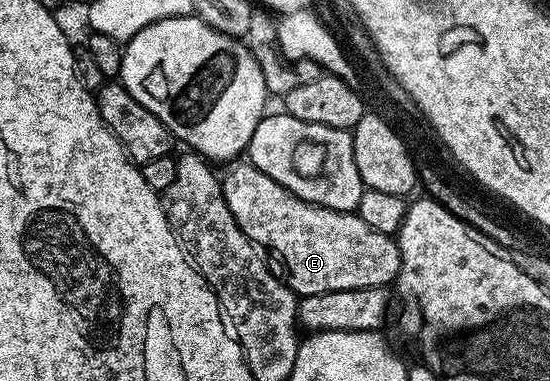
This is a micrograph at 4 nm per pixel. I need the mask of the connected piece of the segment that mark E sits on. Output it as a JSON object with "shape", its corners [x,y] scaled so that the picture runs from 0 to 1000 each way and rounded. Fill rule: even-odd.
{"shape":[[[431,417],[409,444],[415,446],[404,454],[400,491],[407,504],[411,543],[418,543],[418,564],[425,564],[433,596],[440,596],[465,651],[484,667],[495,717],[540,782],[636,756],[705,753],[718,740],[727,709],[727,654],[707,614],[680,606],[680,596],[665,596],[665,585],[658,585],[645,559],[607,554],[542,522],[542,512],[513,491],[513,480],[498,480],[491,459],[469,449],[469,438],[462,438],[449,417]]]}

